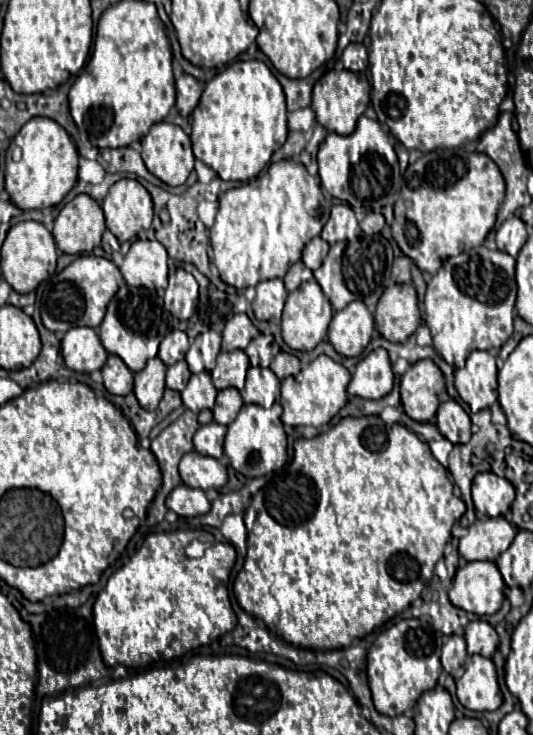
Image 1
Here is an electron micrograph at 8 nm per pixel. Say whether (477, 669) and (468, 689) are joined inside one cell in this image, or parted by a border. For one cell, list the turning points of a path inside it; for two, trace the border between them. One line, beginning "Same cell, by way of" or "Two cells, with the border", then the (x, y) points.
Same cell, by way of (478, 680)

